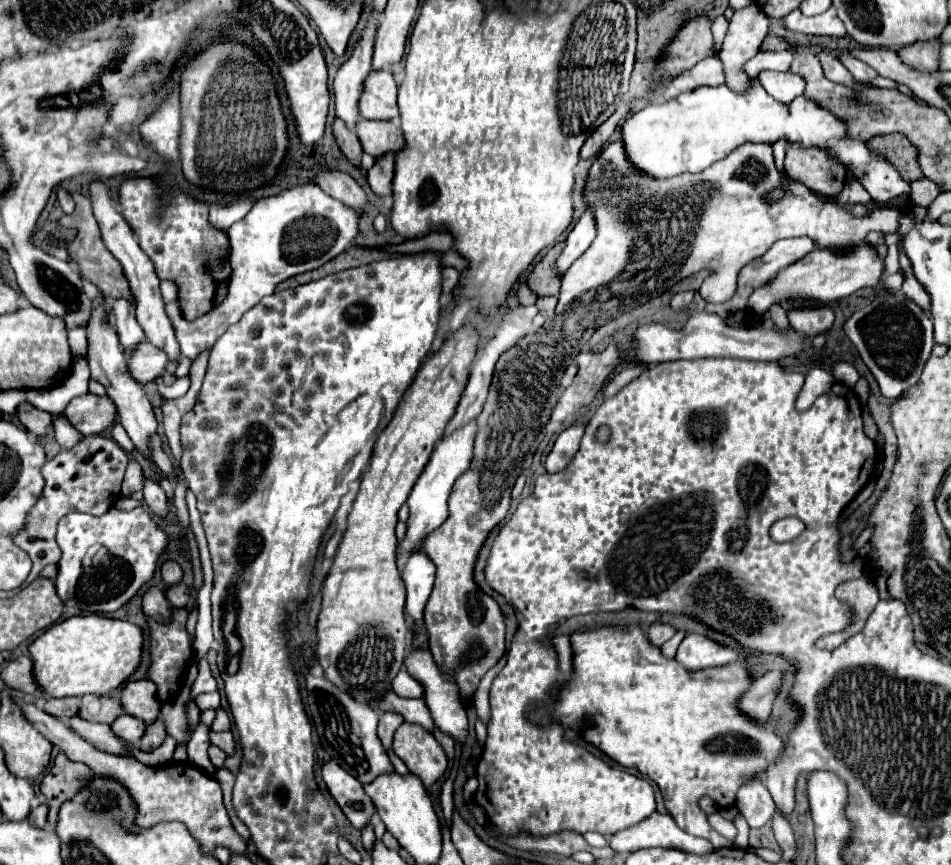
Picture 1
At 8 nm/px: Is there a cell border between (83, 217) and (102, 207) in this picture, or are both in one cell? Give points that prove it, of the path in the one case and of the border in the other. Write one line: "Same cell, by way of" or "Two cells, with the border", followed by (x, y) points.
Two cells, with the border (89, 198), (91, 199), (93, 214), (101, 231), (103, 244), (121, 263), (129, 283)

